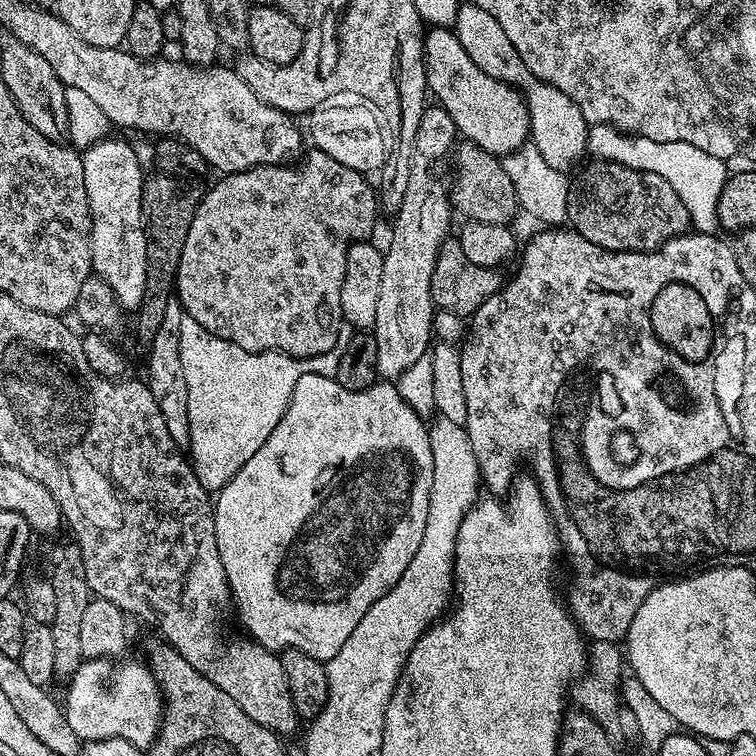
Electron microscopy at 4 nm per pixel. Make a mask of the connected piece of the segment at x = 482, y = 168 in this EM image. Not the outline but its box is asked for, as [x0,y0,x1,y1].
[450,142,518,225]

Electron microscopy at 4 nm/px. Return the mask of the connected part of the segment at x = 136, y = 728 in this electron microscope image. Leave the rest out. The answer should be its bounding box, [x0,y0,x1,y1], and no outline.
[62,658,162,750]

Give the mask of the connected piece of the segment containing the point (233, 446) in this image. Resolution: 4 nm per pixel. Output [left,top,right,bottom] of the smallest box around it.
[178,314,356,494]

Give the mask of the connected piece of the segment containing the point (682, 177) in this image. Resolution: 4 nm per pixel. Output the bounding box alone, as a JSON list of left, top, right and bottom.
[616,134,728,233]

